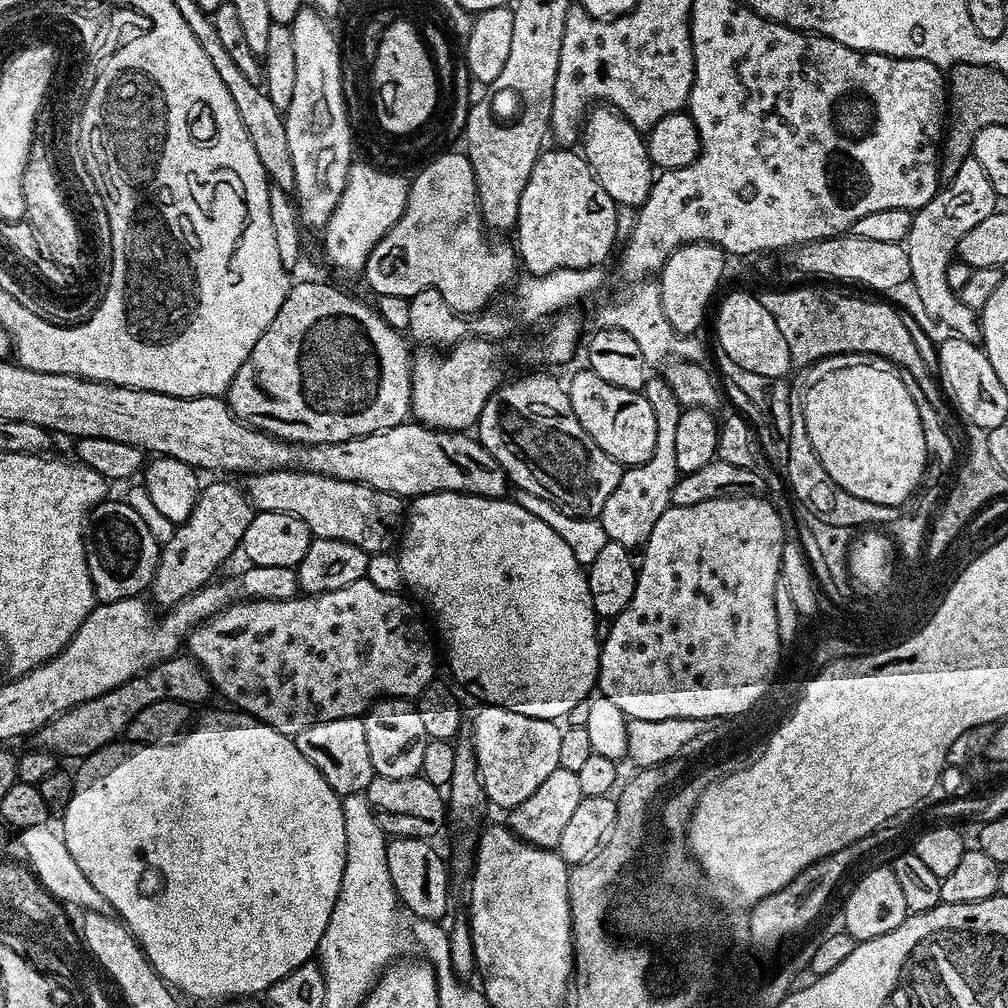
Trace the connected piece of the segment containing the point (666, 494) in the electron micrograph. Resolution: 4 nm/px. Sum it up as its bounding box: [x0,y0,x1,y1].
[598,378,682,550]

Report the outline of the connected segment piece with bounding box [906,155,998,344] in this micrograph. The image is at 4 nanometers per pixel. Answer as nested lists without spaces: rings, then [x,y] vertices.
[[[972,155],[967,156],[958,166],[958,174],[951,184],[941,187],[926,206],[915,209],[912,225],[908,231],[906,247],[912,278],[911,287],[916,287],[916,296],[928,316],[933,316],[938,323],[953,336],[961,336],[972,344],[980,344],[982,340],[982,324],[978,314],[970,310],[960,301],[959,295],[953,292],[950,282],[946,282],[946,270],[954,259],[958,242],[966,238],[969,230],[974,230],[982,218],[997,211],[998,197],[994,186],[990,186],[990,178],[978,166]]]

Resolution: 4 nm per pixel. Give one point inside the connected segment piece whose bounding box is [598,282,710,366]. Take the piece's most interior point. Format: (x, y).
(641, 315)

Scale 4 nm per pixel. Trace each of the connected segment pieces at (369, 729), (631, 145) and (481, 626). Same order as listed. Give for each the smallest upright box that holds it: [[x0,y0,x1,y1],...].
[[362,698,429,778],[582,106,656,208],[398,492,602,722]]

